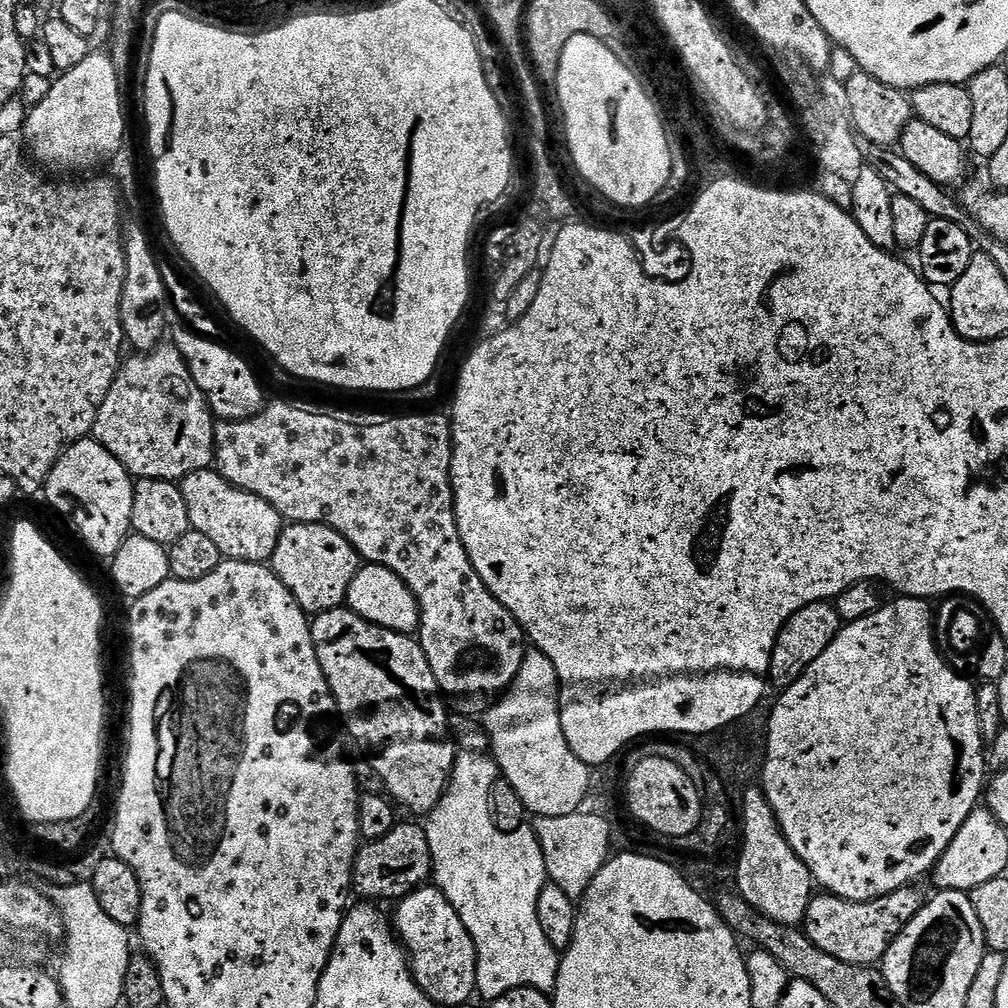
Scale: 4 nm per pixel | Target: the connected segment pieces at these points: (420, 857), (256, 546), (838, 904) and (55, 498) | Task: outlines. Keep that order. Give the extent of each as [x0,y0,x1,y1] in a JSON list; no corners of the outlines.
[[352,822,432,902],[178,470,286,565],[802,886,926,966],[42,438,134,558]]

